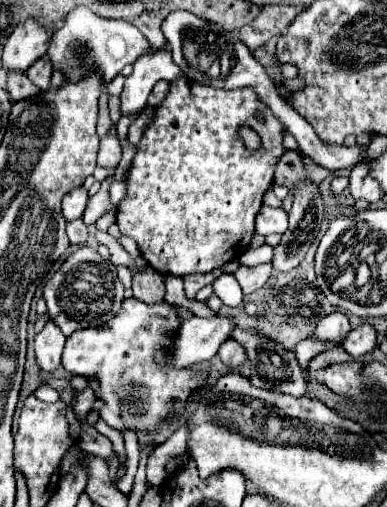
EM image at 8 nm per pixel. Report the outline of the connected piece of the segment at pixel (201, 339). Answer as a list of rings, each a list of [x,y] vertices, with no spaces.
[[[217,315],[215,319],[191,317],[181,323],[179,335],[173,337],[173,351],[169,355],[169,365],[189,367],[193,363],[211,361],[219,347],[231,337],[235,325],[229,317]]]

